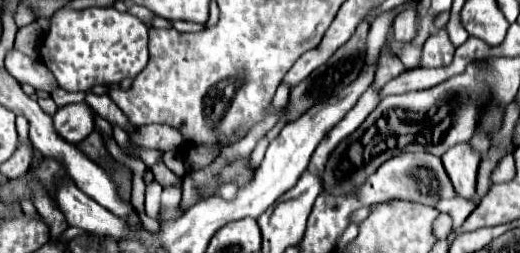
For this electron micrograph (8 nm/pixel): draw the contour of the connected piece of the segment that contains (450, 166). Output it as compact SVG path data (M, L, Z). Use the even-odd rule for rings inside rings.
M461 142L451 146L441 156L441 160L457 194L463 198L475 198L475 182L481 154L469 142Z

